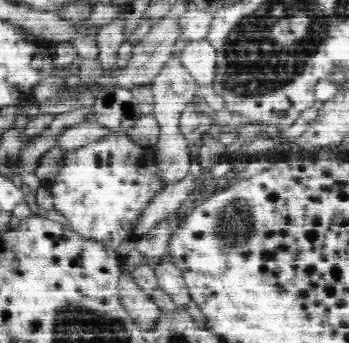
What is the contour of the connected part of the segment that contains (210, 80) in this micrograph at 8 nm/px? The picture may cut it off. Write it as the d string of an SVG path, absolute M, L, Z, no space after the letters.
M207 38L187 42L181 60L191 76L204 86L213 86L217 76L217 49Z

